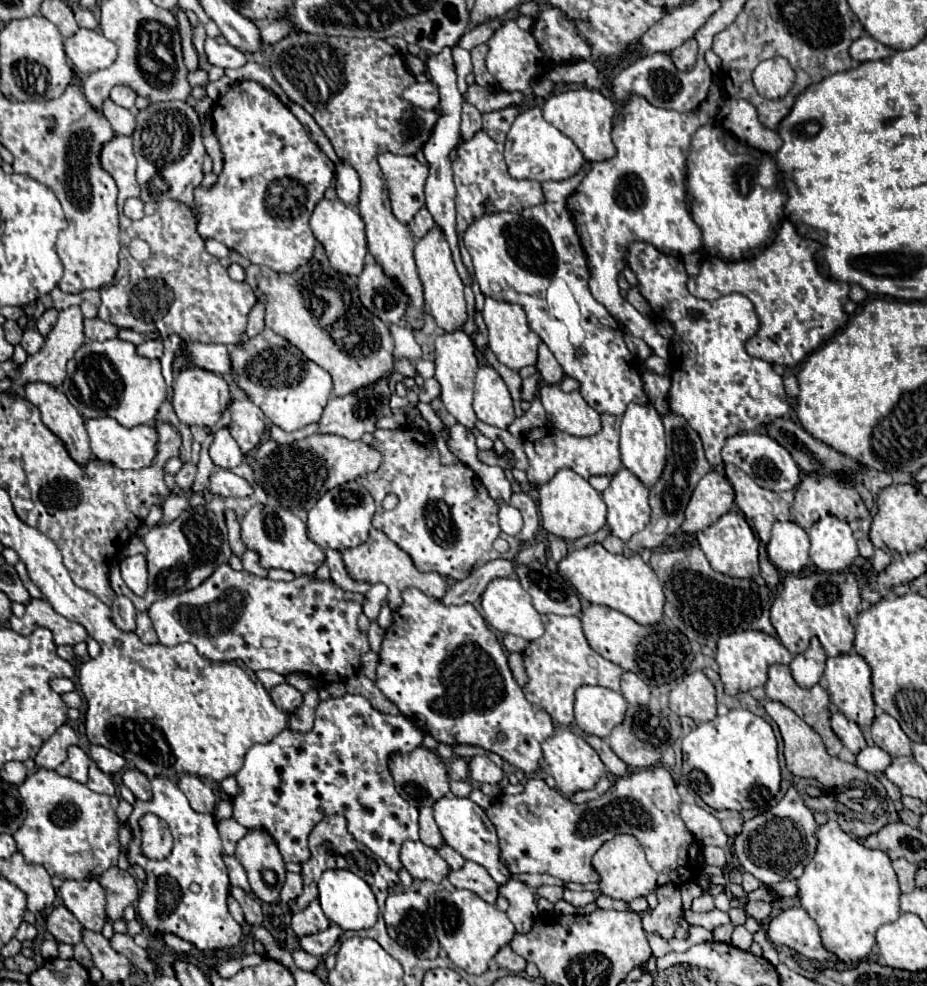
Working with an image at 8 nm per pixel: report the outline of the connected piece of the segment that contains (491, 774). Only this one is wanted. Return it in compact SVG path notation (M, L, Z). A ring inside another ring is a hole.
M473 756L469 760L471 778L479 784L497 784L503 778L503 770L495 766L487 756Z

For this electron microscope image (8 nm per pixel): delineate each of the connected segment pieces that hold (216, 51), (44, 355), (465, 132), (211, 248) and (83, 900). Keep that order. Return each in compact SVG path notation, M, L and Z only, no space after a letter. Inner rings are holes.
M211 38L205 40L205 54L211 66L221 68L241 68L247 62L247 56L243 52L239 52L231 44L217 44Z
M71 306L71 308L63 310L63 312L59 312L57 324L47 334L43 348L37 354L31 354L27 358L27 362L21 366L19 380L13 382L13 390L11 392L17 392L17 388L19 386L25 386L27 382L51 382L51 386L61 386L61 382L63 382L63 378L67 374L67 362L77 352L77 348L85 342L81 320L83 320L83 314L81 314L81 308L79 306Z
M463 102L462 116L461 116L461 136L463 136L463 142L471 140L471 136L475 132L479 132L483 126L481 126L481 112L469 104L469 102Z
M207 240L205 242L207 244L207 252L211 254L211 256L215 256L215 258L227 258L229 256L229 250L223 246L223 244L219 244L219 242L215 242L215 240Z
M65 880L59 888L63 906L81 922L83 928L101 932L107 922L105 890L97 880Z

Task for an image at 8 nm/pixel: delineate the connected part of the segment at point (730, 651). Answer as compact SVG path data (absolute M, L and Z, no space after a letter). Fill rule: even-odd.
M745 630L745 632L721 636L717 642L715 660L719 664L719 676L725 686L725 692L735 694L735 692L747 692L757 686L763 686L767 682L767 668L771 664L789 664L793 656L781 644L779 638L761 630Z

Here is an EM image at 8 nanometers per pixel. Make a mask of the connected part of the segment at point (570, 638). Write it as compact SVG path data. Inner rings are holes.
M541 614L541 622L545 630L543 636L529 642L529 646L523 650L523 664L529 676L523 694L531 704L545 708L555 722L569 726L573 724L575 690L583 684L599 684L617 692L623 668L605 660L587 644L581 630L581 620L577 616Z

